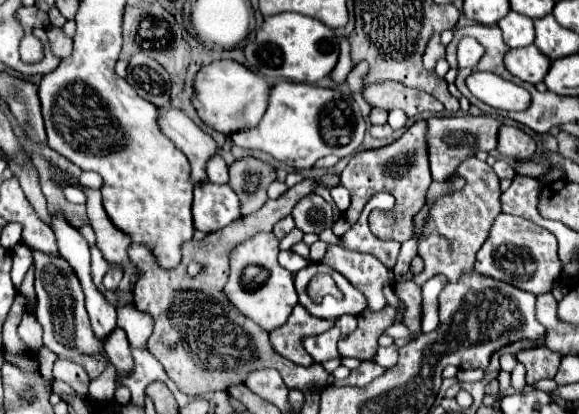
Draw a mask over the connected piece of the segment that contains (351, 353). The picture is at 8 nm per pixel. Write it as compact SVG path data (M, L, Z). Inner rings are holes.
M386 306L378 312L364 310L357 316L357 328L354 333L338 342L338 350L342 358L358 357L372 359L378 349L378 337L394 323L396 309Z

